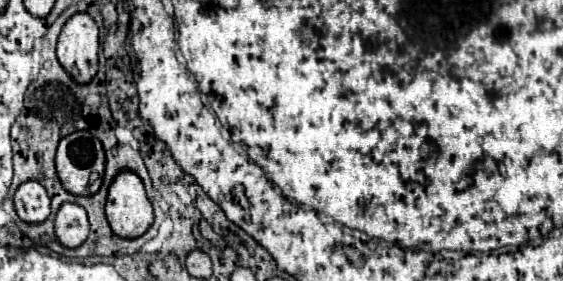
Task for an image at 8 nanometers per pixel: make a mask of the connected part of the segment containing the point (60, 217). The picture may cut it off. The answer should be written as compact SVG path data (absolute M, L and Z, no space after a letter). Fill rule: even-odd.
M64 202L54 220L56 238L66 248L78 248L90 232L86 210L74 202Z

